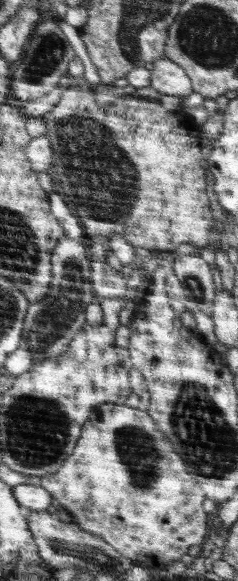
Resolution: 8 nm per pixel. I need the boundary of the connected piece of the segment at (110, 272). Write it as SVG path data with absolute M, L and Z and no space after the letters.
M91 258L90 280L96 299L120 298L128 292L126 278L105 262Z

